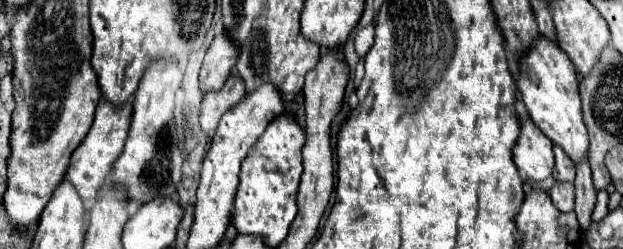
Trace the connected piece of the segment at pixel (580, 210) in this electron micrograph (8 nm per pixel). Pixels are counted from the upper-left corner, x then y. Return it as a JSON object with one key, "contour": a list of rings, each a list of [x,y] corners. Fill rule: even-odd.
{"contour":[[[582,162],[576,166],[576,180],[574,180],[574,186],[576,186],[576,216],[578,216],[578,222],[580,222],[580,228],[586,232],[590,222],[592,222],[592,210],[594,210],[594,204],[596,204],[596,190],[592,186],[592,176],[590,176],[590,166],[588,162]]]}

